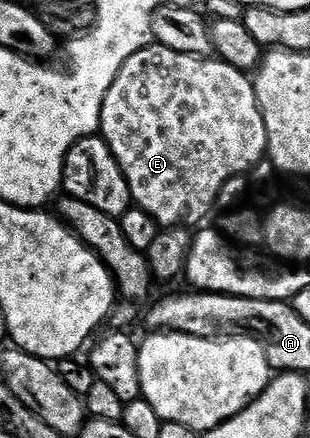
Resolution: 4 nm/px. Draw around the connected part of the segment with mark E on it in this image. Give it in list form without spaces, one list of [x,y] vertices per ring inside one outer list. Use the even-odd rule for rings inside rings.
[[[151,43],[145,49],[136,51],[136,55],[132,55],[132,59],[128,59],[128,63],[124,63],[124,67],[120,67],[112,87],[108,87],[108,95],[104,95],[100,136],[106,140],[112,155],[124,171],[133,204],[148,215],[152,215],[152,219],[157,225],[167,229],[201,226],[205,222],[202,220],[209,215],[210,208],[213,210],[217,206],[220,187],[224,187],[224,183],[228,183],[228,179],[249,174],[254,166],[267,156],[268,131],[264,127],[264,115],[258,106],[253,80],[226,61],[218,60],[217,56],[197,57],[191,53],[172,51],[157,43]]]

